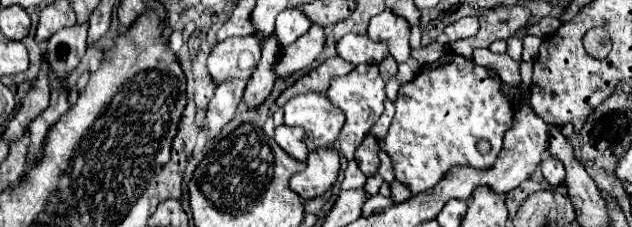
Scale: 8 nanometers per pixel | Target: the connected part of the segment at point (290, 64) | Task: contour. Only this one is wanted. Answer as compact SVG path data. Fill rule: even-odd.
M312 25L306 35L296 39L292 45L284 47L280 63L274 65L274 71L278 77L288 77L298 69L310 67L314 59L322 53L326 41L326 31L322 27Z

